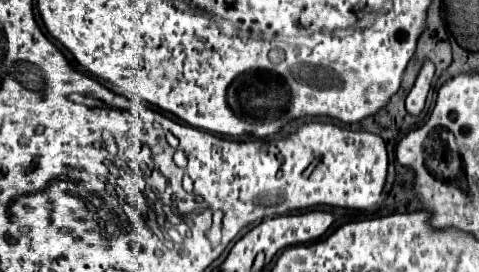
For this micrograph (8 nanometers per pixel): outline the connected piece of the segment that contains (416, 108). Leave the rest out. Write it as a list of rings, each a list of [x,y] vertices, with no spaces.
[[[426,60],[420,68],[420,74],[418,74],[410,94],[406,96],[406,110],[410,114],[420,114],[422,112],[428,90],[430,90],[430,84],[432,84],[432,76],[434,76],[434,64],[430,60]]]

